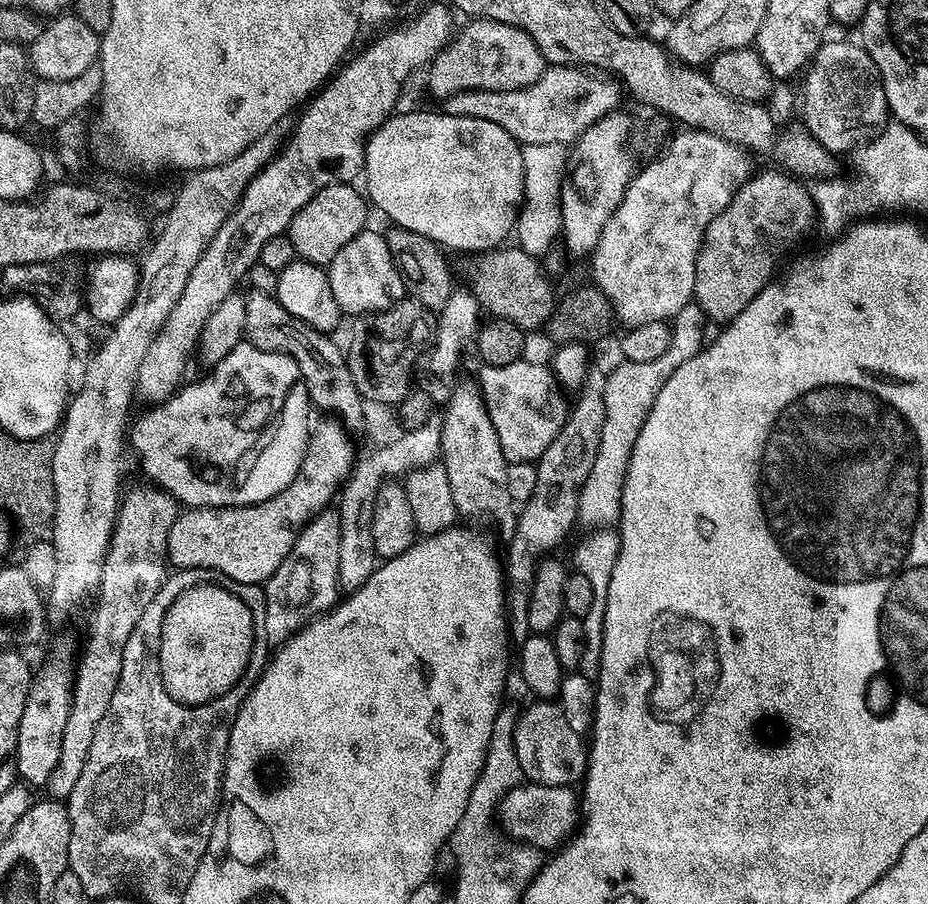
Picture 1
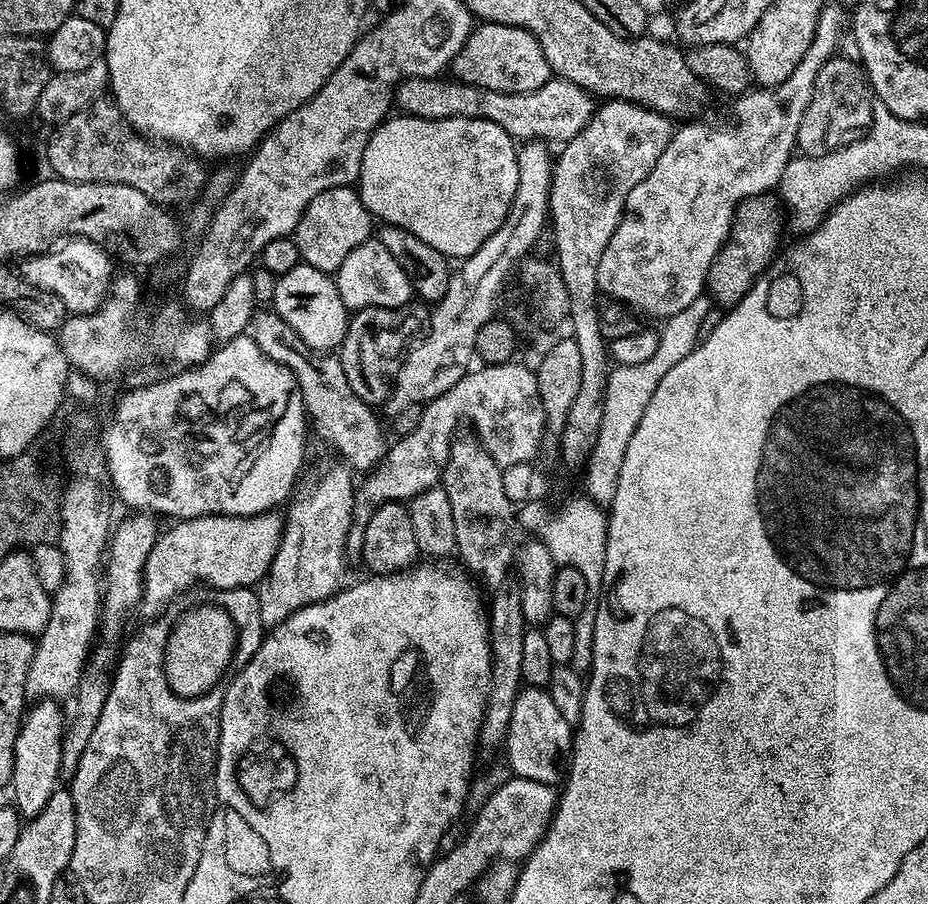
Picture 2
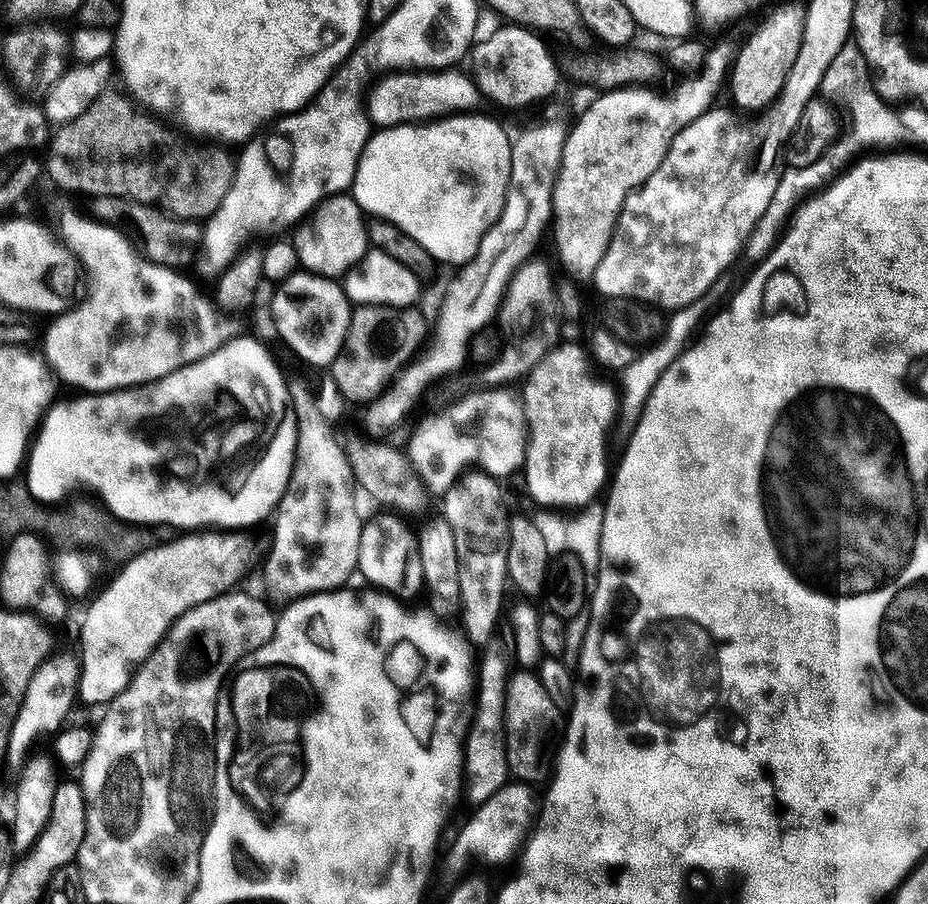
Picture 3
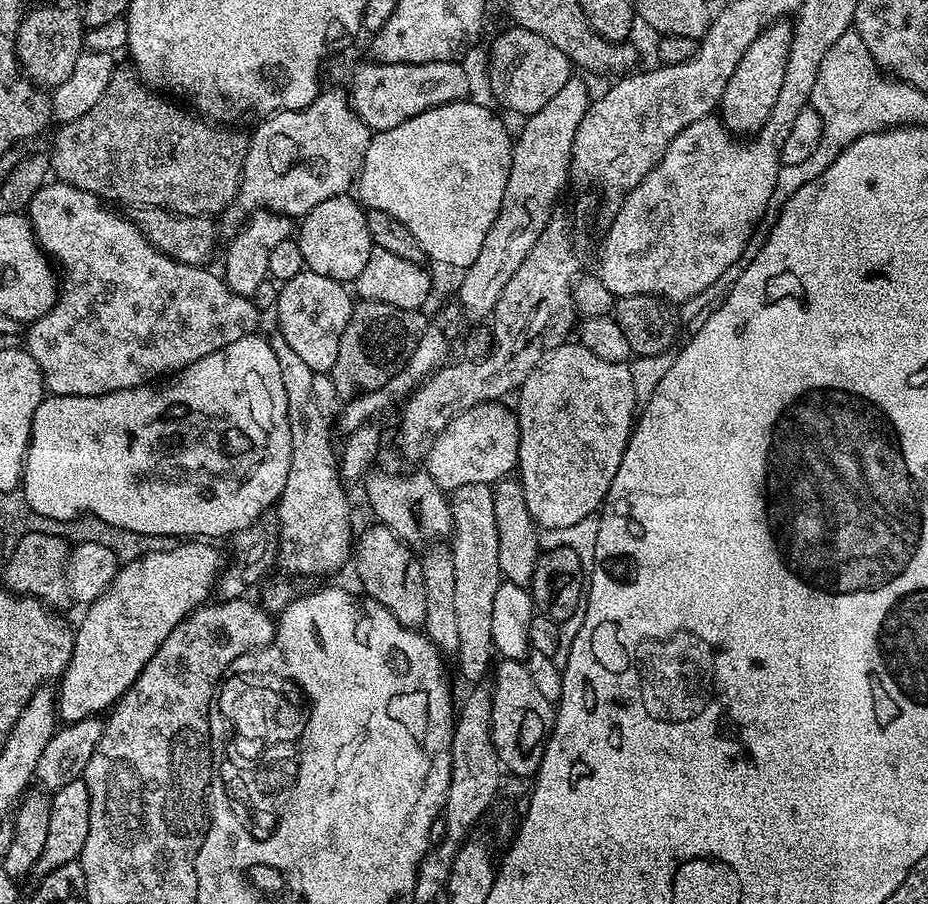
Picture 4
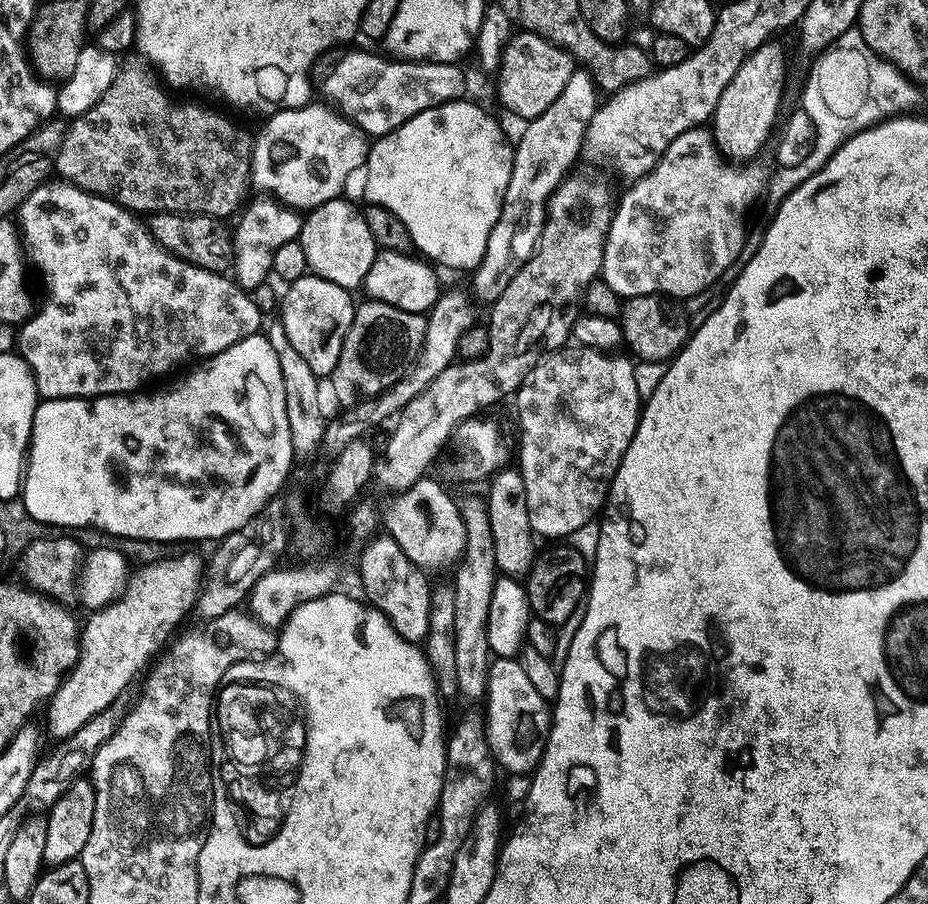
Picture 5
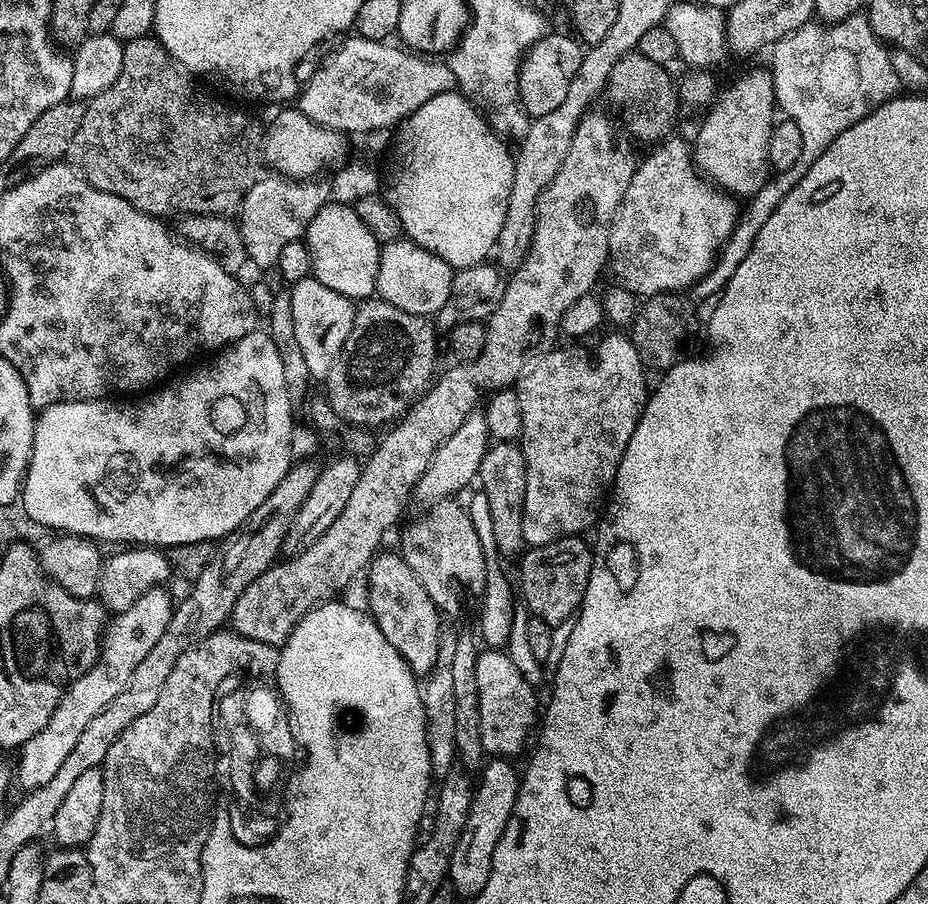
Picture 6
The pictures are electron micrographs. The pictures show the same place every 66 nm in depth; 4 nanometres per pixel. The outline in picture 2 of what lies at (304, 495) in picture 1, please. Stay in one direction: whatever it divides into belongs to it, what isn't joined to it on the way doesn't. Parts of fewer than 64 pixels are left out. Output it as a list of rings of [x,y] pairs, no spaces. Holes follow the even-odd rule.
[[[276,510],[259,512],[253,516],[195,516],[189,520],[176,520],[169,532],[161,531],[157,535],[154,550],[150,550],[150,558],[144,567],[142,612],[148,618],[163,613],[167,609],[164,607],[179,592],[194,587],[199,580],[205,580],[215,590],[252,588],[259,585],[260,579],[268,573],[269,566],[274,562],[274,554],[284,533],[284,522],[285,517]]]

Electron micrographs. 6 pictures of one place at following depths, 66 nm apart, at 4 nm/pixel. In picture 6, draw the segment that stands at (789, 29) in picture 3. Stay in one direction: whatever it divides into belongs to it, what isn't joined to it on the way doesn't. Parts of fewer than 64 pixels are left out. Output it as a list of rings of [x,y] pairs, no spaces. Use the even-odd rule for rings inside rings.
[[[767,67],[752,68],[715,97],[694,139],[697,168],[717,188],[737,198],[751,198],[770,179],[768,147],[772,126],[778,119],[776,91]]]

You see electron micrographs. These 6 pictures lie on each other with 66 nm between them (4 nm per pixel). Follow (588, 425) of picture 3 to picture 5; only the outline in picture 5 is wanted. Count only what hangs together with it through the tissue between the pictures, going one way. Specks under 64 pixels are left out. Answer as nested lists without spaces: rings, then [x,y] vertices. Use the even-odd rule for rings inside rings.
[[[565,346],[543,356],[514,393],[521,428],[518,467],[526,482],[530,526],[537,537],[571,538],[576,530],[601,515],[608,499],[608,487],[634,438],[642,411],[642,398],[634,382],[636,364],[627,355],[616,355],[620,354],[598,348]]]

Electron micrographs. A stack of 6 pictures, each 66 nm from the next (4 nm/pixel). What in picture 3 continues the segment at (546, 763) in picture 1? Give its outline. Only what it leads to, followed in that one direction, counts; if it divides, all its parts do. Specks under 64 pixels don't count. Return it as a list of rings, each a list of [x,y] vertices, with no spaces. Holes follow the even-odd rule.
[[[532,670],[513,671],[508,680],[506,710],[504,711],[504,741],[509,773],[517,781],[533,782],[544,768],[544,735],[556,728],[556,703],[546,694],[539,675]]]

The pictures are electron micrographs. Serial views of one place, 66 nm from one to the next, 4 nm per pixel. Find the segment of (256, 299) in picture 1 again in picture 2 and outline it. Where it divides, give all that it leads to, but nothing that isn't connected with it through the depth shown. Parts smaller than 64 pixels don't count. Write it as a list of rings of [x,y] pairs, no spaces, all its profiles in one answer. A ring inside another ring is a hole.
[[[275,310],[253,312],[250,335],[253,342],[258,346],[258,350],[262,350],[262,354],[266,354],[266,358],[286,366],[294,374],[302,394],[304,411],[310,417],[311,423],[312,420],[315,423],[314,428],[317,434],[324,441],[334,446],[355,471],[371,471],[384,459],[388,449],[388,441],[386,442],[380,422],[376,418],[377,409],[373,405],[367,404],[362,398],[358,398],[354,394],[354,390],[350,390],[350,382],[346,382],[346,370],[342,370],[339,355],[321,354],[310,346],[306,346],[306,342],[302,342],[302,338],[298,338],[298,334],[294,334],[294,330],[290,330],[290,326],[286,326],[286,322],[282,322],[282,318]]]

